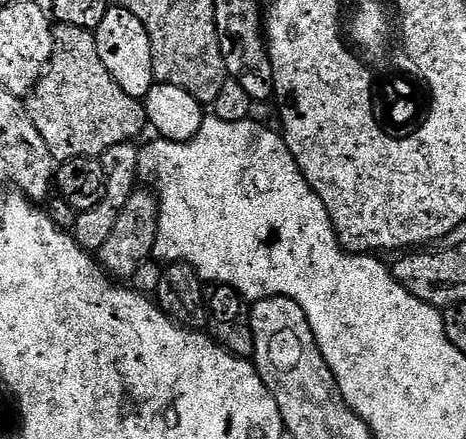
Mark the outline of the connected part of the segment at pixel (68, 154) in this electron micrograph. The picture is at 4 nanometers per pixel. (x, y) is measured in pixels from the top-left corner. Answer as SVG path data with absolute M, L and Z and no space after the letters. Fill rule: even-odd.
M60 23L53 25L53 54L49 60L49 64L45 66L45 72L42 73L36 85L29 90L27 94L27 108L31 115L31 123L35 123L35 131L39 131L39 135L43 135L43 143L47 143L47 151L51 151L54 162L69 161L73 157L95 157L100 158L102 153L106 153L111 148L111 143L124 145L125 125L131 125L127 121L139 121L139 127L147 127L147 118L145 115L144 104L138 98L127 95L127 91L123 91L123 87L119 87L119 83L115 83L115 79L111 75L111 71L107 71L107 67L103 67L103 59L99 59L99 47L97 46L96 36L90 30L83 27L71 27ZM107 127L113 127L113 133L107 133Z

